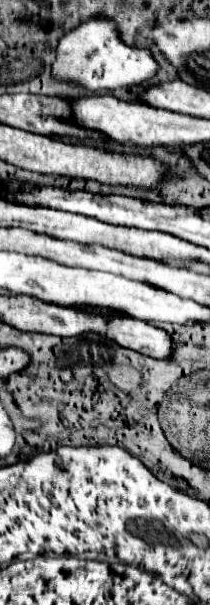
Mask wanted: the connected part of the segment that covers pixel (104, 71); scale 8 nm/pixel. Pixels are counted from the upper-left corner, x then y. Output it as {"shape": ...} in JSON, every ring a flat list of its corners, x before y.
{"shape":[[93,19,81,23,77,29,69,31,59,41,57,59,51,67,51,73,59,81,73,81,77,85,87,87,89,91,99,91,99,89,117,89,141,83,157,73,157,63,153,61,149,51,127,47,119,39,115,25,111,21]]}

